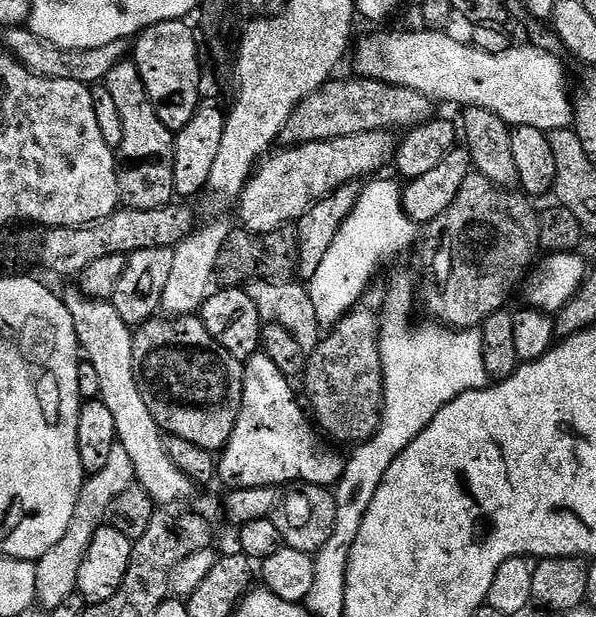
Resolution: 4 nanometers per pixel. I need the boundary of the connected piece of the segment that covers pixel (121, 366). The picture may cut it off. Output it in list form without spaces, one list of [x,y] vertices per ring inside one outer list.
[[[72,286],[68,293],[63,293],[62,299],[66,310],[70,310],[70,318],[74,318],[81,353],[87,363],[94,366],[98,382],[102,382],[99,400],[109,407],[110,414],[114,414],[117,441],[126,454],[130,454],[130,462],[134,462],[138,484],[156,506],[176,506],[179,500],[190,499],[194,491],[192,480],[182,474],[174,462],[170,462],[164,445],[165,433],[160,431],[158,422],[154,422],[154,414],[150,414],[149,407],[142,399],[142,390],[138,390],[132,349],[133,329],[118,318],[118,310],[114,310],[111,302],[87,297],[79,287]]]

